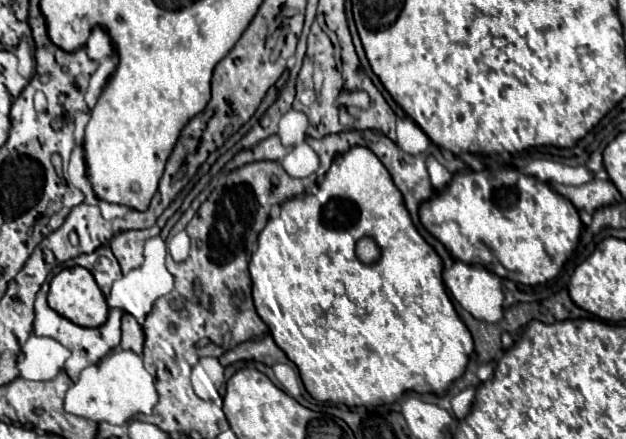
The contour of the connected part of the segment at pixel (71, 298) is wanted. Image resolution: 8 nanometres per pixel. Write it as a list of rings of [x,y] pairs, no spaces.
[[[82,266],[64,268],[52,278],[50,292],[48,292],[48,304],[54,312],[62,314],[66,320],[70,320],[82,328],[98,328],[108,318],[106,298],[102,294],[102,290],[98,288],[98,284],[94,282],[94,276]]]

